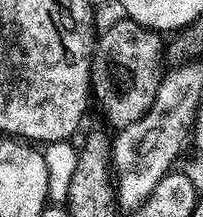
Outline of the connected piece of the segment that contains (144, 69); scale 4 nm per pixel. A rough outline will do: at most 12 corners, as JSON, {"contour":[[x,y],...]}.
{"contour":[[120,18],[96,37],[91,96],[113,130],[161,85],[162,33]]}

